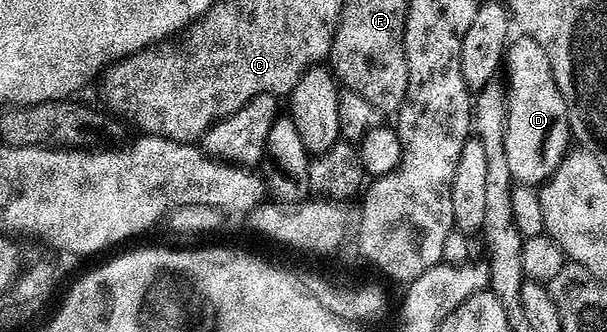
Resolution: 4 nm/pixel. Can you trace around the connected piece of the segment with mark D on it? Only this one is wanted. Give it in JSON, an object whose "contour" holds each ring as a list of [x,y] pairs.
{"contour":[[[519,65],[506,82],[507,130],[505,131],[505,155],[509,159],[512,182],[523,187],[548,184],[558,173],[564,158],[569,155],[567,144],[573,138],[567,127],[563,101],[551,82],[550,72],[531,65]]]}

